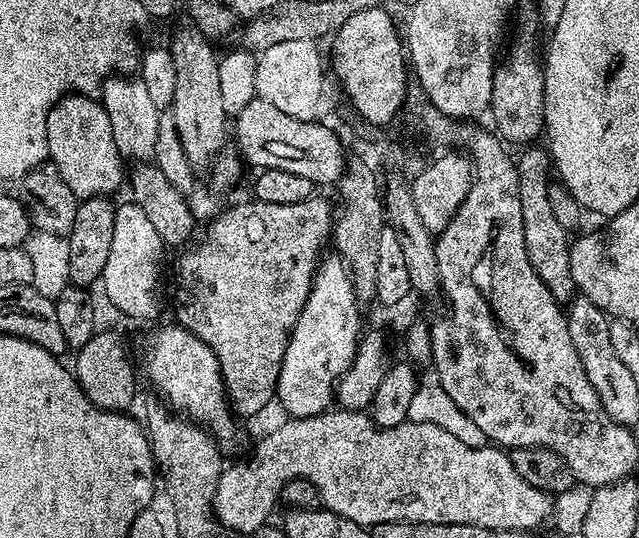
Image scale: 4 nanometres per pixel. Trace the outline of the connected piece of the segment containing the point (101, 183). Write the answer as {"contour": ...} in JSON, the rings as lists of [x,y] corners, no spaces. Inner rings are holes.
{"contour":[[[71,95],[62,98],[58,104],[50,108],[48,115],[48,151],[49,160],[58,168],[64,183],[72,187],[72,191],[80,199],[88,197],[110,197],[110,153],[112,157],[112,142],[110,140],[110,124],[108,111],[104,111],[101,100],[90,95]]]}

